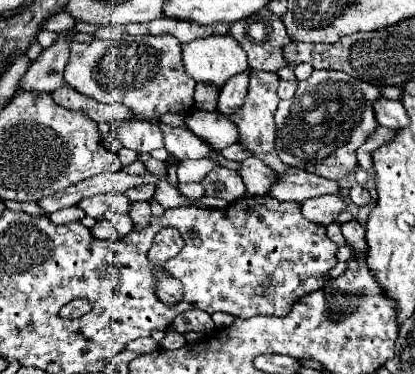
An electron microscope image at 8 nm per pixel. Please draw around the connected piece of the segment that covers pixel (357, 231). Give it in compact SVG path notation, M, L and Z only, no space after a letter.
M353 221L353 223L343 223L341 229L343 229L343 237L345 237L347 243L353 247L353 251L365 249L365 229L363 229L357 221Z

